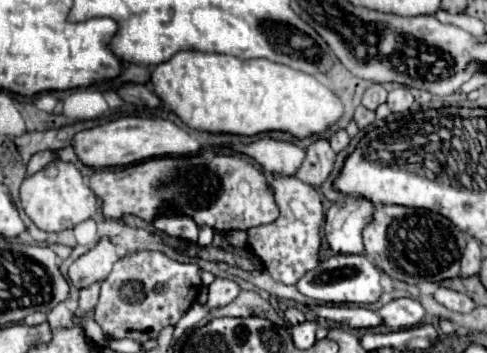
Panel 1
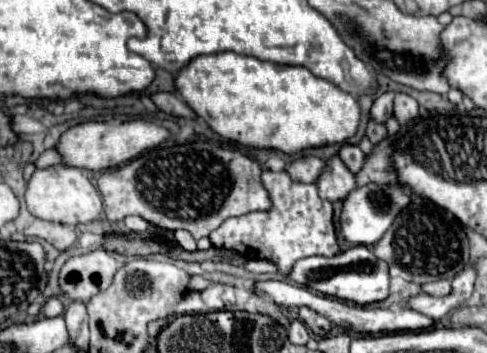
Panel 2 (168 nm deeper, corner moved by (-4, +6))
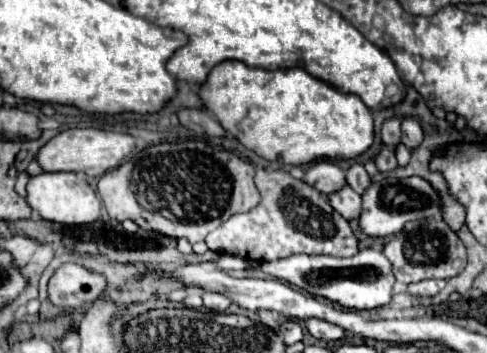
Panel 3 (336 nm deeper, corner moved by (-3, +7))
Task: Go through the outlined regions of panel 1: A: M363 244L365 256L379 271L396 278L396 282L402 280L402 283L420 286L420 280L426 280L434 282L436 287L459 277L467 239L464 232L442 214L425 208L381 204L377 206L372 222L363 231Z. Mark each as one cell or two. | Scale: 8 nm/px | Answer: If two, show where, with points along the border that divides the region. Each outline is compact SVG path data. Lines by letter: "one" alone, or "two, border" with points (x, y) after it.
A: one

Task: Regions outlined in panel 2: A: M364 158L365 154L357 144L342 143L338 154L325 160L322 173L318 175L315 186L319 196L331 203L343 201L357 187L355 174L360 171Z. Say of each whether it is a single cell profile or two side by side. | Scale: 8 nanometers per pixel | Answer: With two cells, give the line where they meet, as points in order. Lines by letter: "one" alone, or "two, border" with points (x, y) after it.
A: two, border (338, 153), (341, 161), (354, 175)

